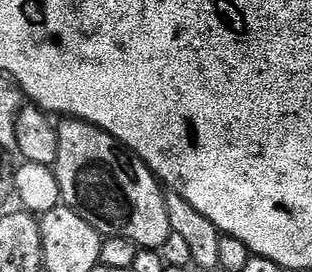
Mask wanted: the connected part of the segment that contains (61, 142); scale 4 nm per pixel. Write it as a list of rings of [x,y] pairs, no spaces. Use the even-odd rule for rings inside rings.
[[[65,118],[56,125],[56,129],[58,153],[52,169],[59,182],[61,204],[75,210],[75,214],[79,214],[83,222],[91,222],[91,226],[95,226],[95,230],[103,238],[127,239],[133,241],[138,249],[160,250],[173,231],[171,218],[167,218],[167,192],[161,181],[153,175],[153,171],[142,160],[134,159],[111,133],[88,124],[86,120]]]

